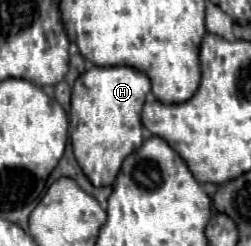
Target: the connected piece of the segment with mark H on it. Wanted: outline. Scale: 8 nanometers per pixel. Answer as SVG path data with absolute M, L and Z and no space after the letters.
M92 67L82 73L72 89L70 142L74 157L95 187L114 183L122 161L142 145L140 111L150 91L146 73L134 67Z

